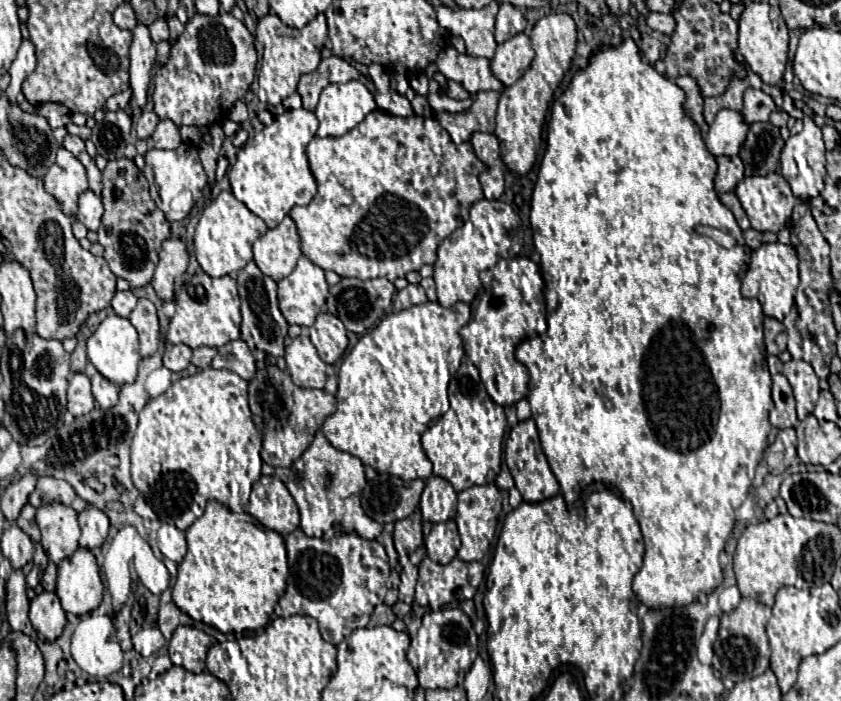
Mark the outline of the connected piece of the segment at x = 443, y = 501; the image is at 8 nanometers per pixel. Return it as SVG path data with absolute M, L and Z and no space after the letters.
M432 475L426 481L426 487L424 487L424 493L420 499L420 511L422 511L424 521L444 523L448 519L454 519L456 497L458 497L458 493L454 491L450 481Z

